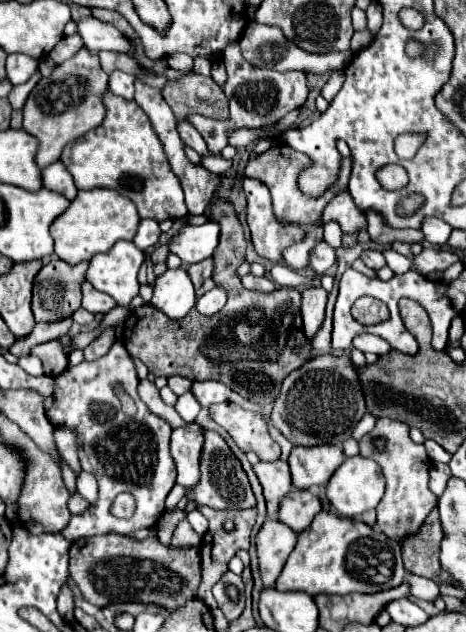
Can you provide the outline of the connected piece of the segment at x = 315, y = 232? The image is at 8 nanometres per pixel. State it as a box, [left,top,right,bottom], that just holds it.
[244,144,350,270]

